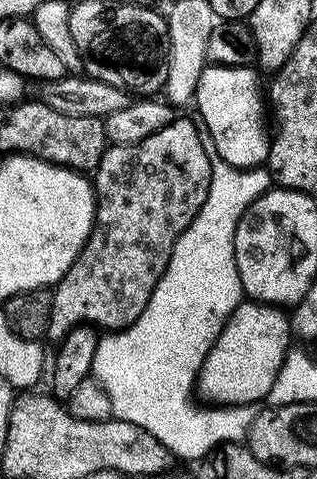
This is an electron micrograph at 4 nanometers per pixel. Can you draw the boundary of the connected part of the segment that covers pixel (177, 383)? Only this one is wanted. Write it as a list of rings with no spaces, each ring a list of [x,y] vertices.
[[[195,110],[189,117],[194,128],[197,129],[205,152],[209,154],[211,164],[209,195],[206,196],[201,212],[197,212],[193,224],[189,224],[189,228],[177,240],[173,248],[173,256],[149,304],[145,304],[145,312],[141,312],[141,316],[137,316],[137,320],[131,326],[104,333],[100,337],[97,352],[93,356],[91,372],[101,384],[101,388],[109,392],[109,404],[114,417],[125,420],[129,424],[137,424],[137,428],[143,428],[145,432],[149,432],[149,436],[161,440],[161,444],[165,444],[165,448],[169,448],[169,452],[176,459],[202,460],[212,450],[218,448],[224,441],[225,435],[219,431],[220,411],[214,405],[200,404],[197,401],[195,393],[199,369],[217,340],[221,324],[227,321],[227,317],[239,307],[245,296],[236,266],[237,224],[248,207],[272,187],[273,179],[270,171],[264,167],[237,169],[221,160],[217,152],[216,140],[207,129],[202,116]]]

